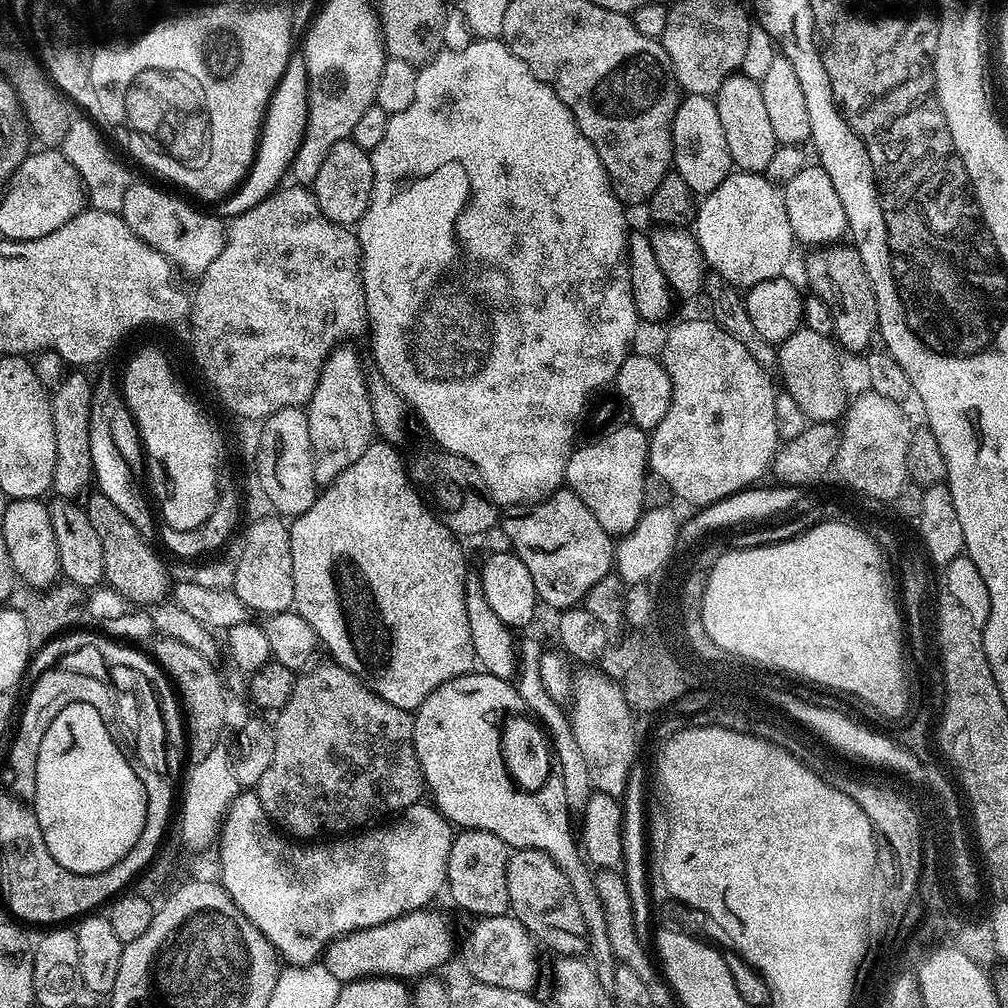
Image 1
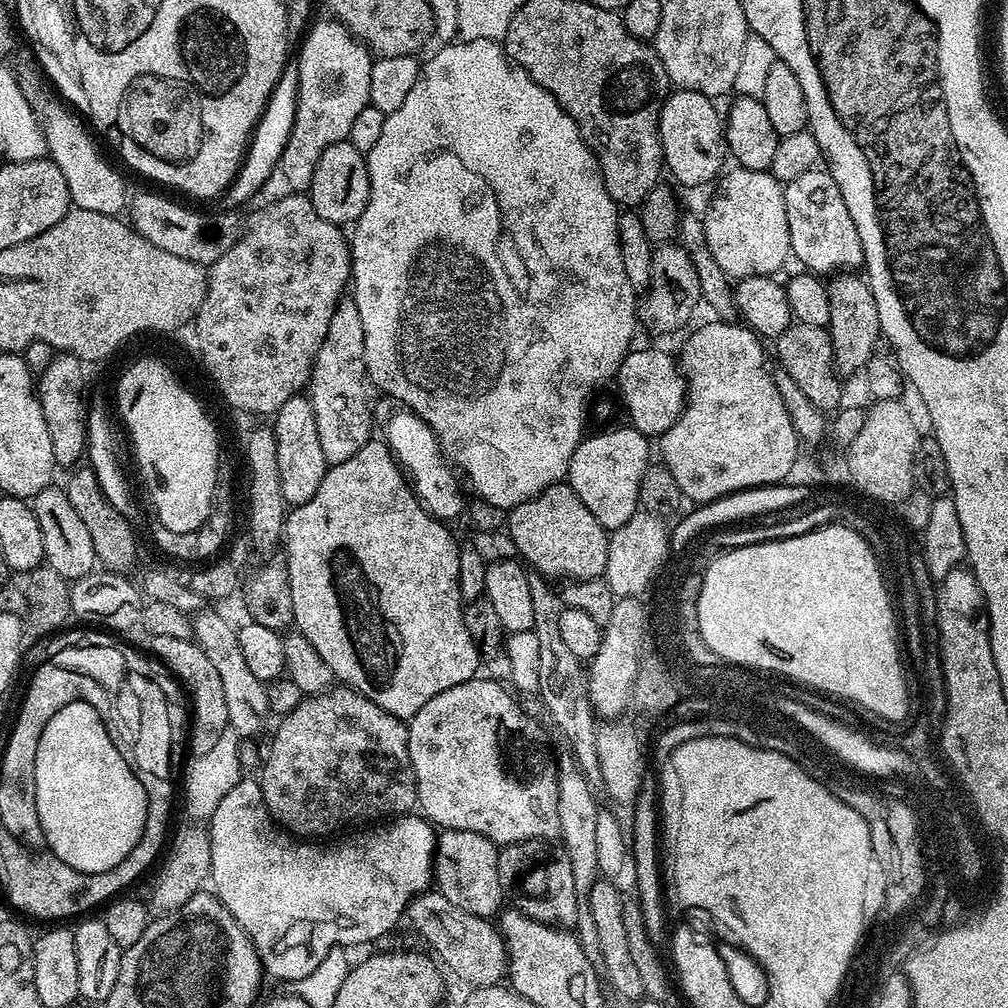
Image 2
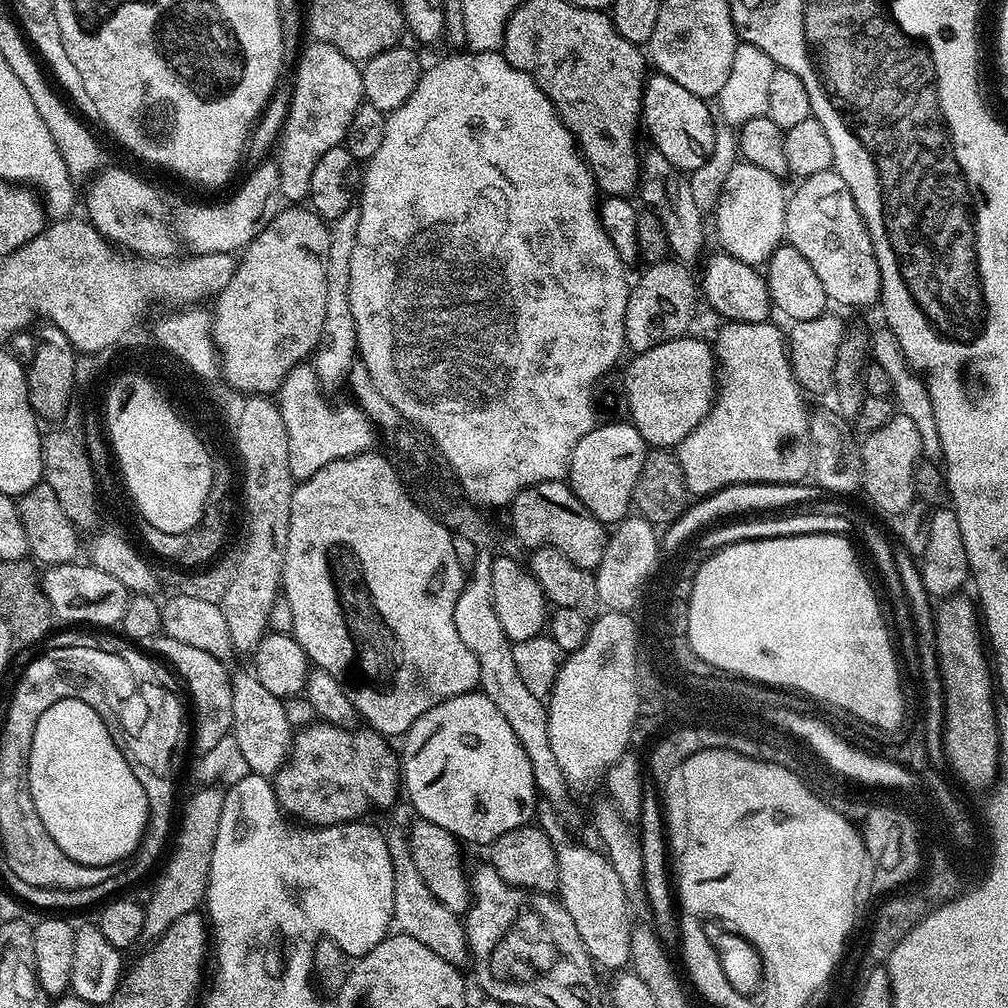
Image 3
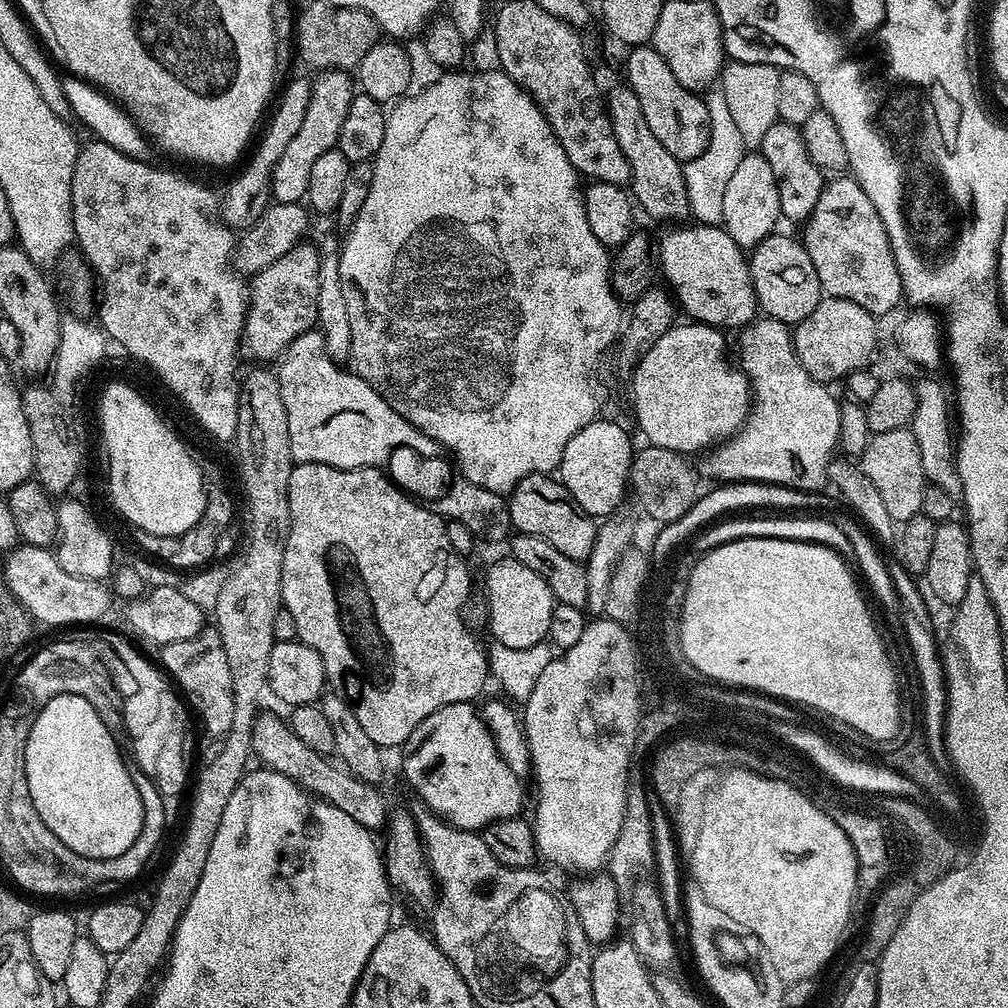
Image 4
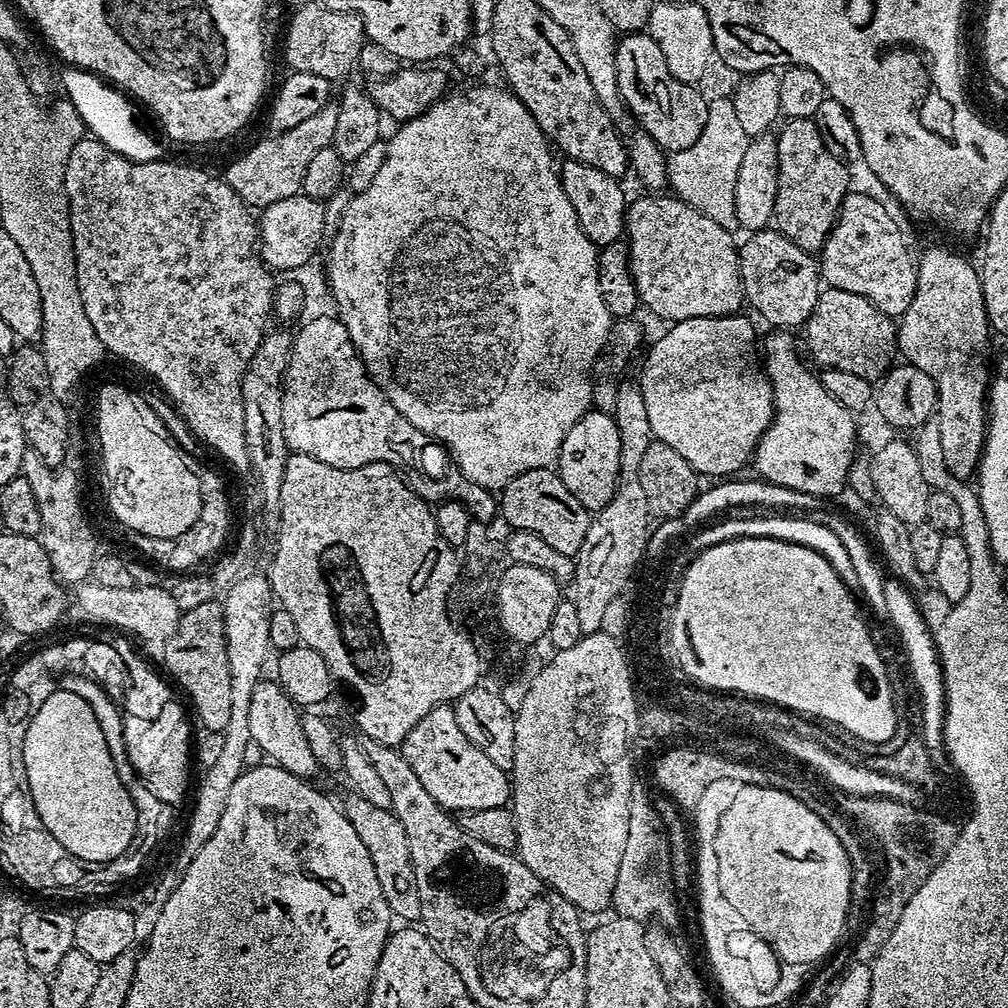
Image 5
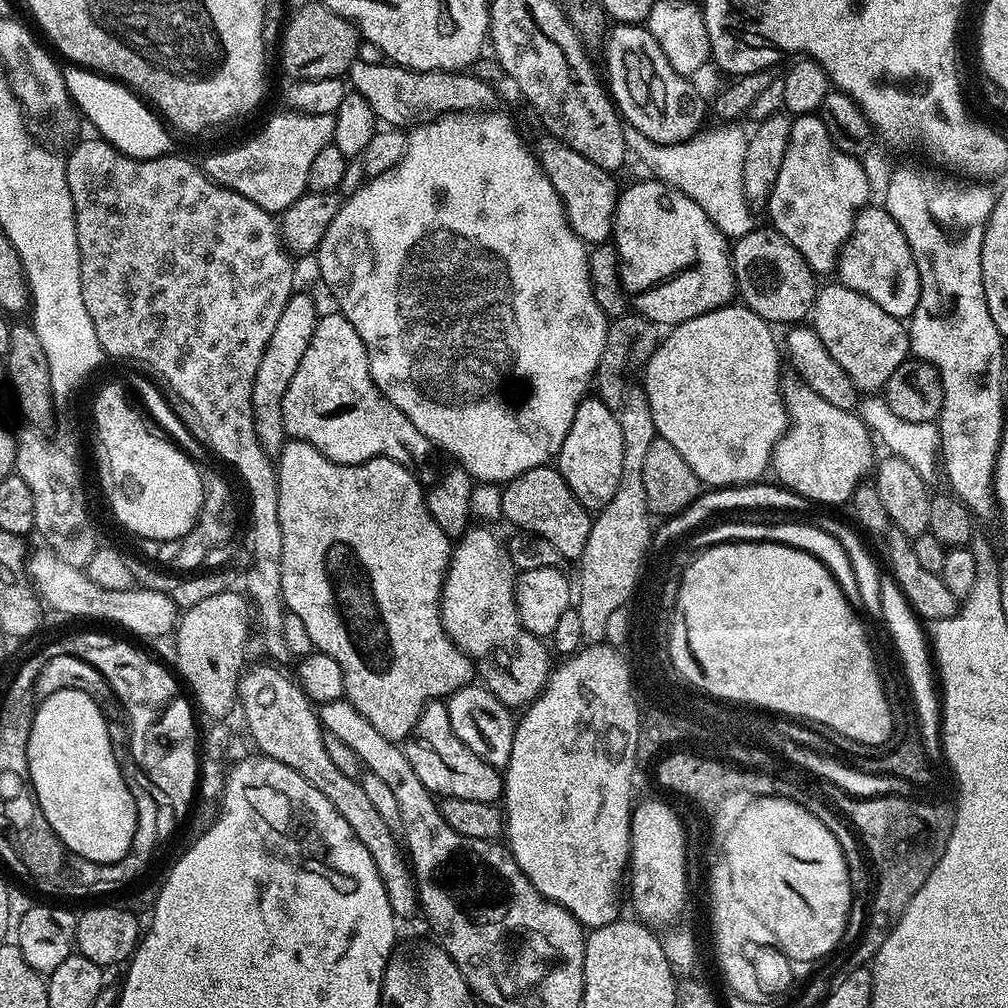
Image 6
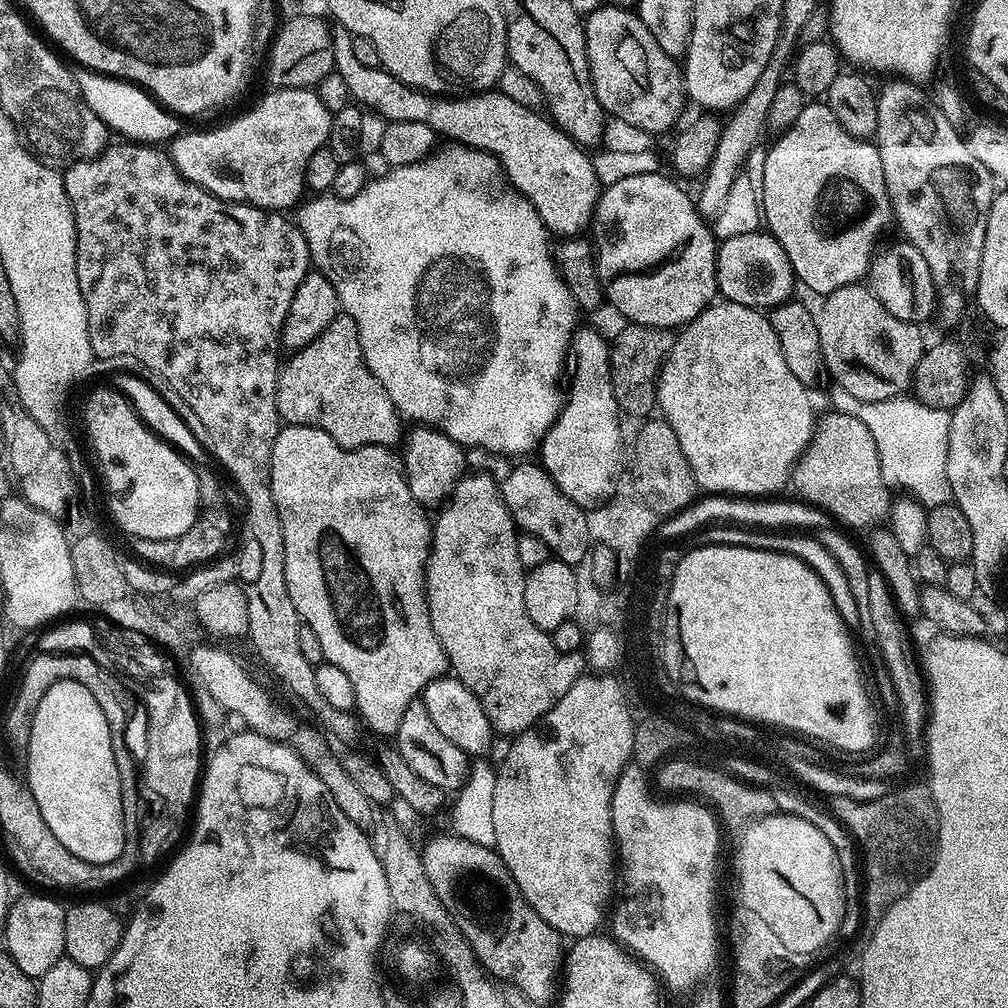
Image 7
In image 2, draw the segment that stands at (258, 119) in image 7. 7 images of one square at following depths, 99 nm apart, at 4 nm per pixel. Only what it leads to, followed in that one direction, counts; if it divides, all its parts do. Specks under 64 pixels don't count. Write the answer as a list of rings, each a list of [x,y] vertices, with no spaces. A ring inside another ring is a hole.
[[[318,20],[307,29],[308,37],[300,48],[300,57],[295,61],[298,66],[298,98],[294,126],[290,130],[290,138],[286,138],[286,146],[278,165],[278,176],[296,194],[307,193],[310,182],[314,182],[314,166],[318,166],[318,158],[322,158],[323,152],[329,146],[334,146],[334,142],[347,140],[356,116],[370,103],[370,70],[374,56],[368,45],[357,40],[352,31],[339,20]]]

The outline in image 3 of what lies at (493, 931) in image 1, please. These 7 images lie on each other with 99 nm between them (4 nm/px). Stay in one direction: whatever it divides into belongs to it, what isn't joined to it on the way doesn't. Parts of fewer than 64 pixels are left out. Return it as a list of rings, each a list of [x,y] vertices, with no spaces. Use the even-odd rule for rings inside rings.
[[[392,828],[387,829],[386,839],[390,858],[394,866],[394,876],[392,877],[392,918],[395,927],[401,933],[410,938],[418,938],[422,946],[427,946],[429,950],[434,950],[438,958],[446,958],[446,962],[457,966],[464,966],[469,963],[470,953],[468,950],[468,939],[464,933],[464,925],[461,917],[455,912],[451,912],[422,882],[422,874],[418,874],[418,866],[414,866],[412,861],[412,849],[408,846],[408,837],[402,831]]]

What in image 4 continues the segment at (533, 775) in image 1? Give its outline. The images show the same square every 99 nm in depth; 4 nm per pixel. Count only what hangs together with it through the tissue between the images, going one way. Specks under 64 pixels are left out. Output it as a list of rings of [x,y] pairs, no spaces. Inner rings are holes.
[[[471,703],[447,704],[434,710],[434,714],[430,714],[419,724],[402,746],[404,776],[408,779],[409,786],[424,799],[425,809],[435,812],[440,819],[448,821],[455,828],[483,830],[495,820],[510,818],[521,811],[520,807],[524,804],[524,784],[499,756],[481,713],[472,707]]]

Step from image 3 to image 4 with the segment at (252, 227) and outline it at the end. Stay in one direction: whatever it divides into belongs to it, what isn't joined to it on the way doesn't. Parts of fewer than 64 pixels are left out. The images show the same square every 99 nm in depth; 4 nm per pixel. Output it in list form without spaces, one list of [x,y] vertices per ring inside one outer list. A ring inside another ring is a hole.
[[[306,79],[292,80],[284,88],[284,93],[280,96],[280,105],[276,109],[271,109],[267,117],[268,129],[264,132],[264,137],[260,140],[260,145],[256,148],[256,153],[252,156],[252,161],[244,168],[244,173],[233,182],[228,188],[228,197],[225,195],[222,200],[222,219],[225,224],[236,230],[244,230],[255,224],[256,220],[264,213],[264,209],[269,207],[272,195],[272,168],[282,158],[282,150],[290,146],[290,138],[298,134],[298,129],[306,119],[306,106],[310,106],[312,97],[311,83]]]

